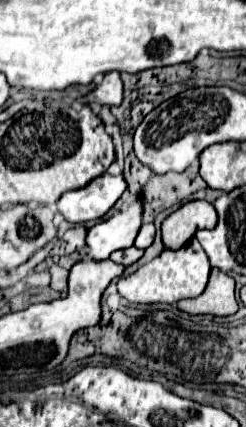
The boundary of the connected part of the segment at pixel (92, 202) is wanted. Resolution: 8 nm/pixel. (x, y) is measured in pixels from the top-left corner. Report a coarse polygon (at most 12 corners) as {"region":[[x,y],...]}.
{"region":[[103,173],[67,191],[57,207],[69,223],[103,217],[125,191],[123,173]]}

